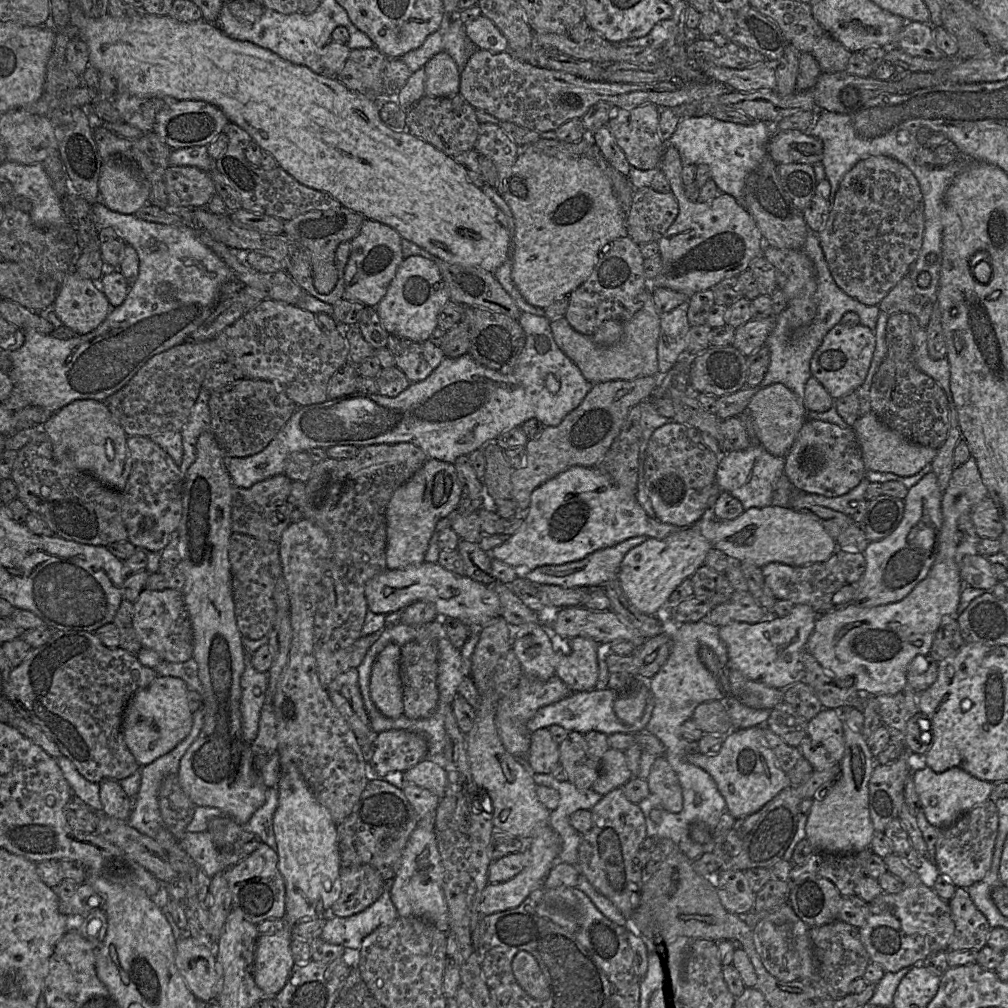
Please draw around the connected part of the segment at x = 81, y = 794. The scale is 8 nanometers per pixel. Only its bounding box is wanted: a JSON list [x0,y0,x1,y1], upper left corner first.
[56,755,103,812]

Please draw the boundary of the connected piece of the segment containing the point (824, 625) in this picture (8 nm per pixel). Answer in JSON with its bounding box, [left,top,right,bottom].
[807,458,988,696]

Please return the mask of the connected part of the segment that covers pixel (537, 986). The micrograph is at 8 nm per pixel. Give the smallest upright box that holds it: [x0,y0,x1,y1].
[511,952,549,1001]

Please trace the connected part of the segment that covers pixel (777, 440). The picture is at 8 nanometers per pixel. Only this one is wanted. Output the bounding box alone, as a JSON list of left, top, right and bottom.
[746,383,808,456]

